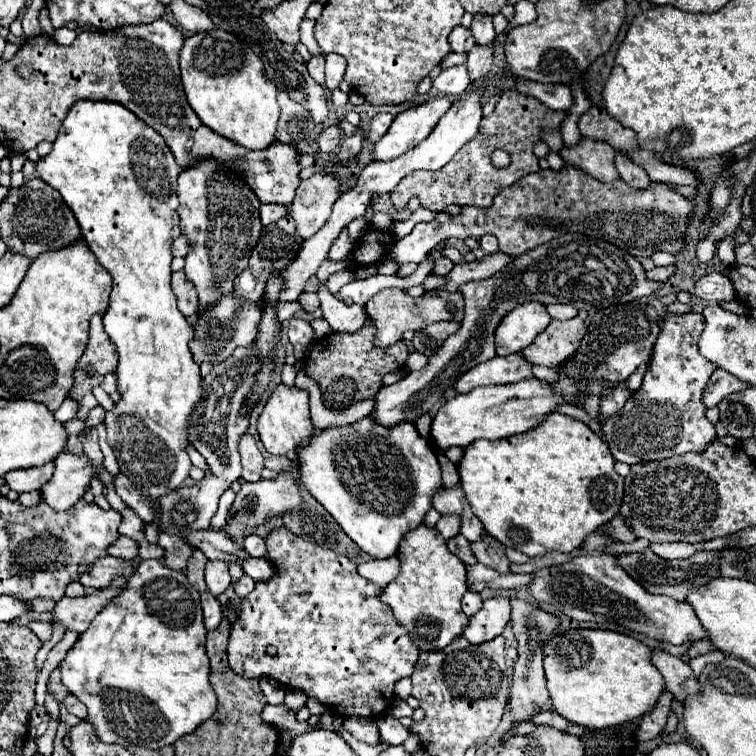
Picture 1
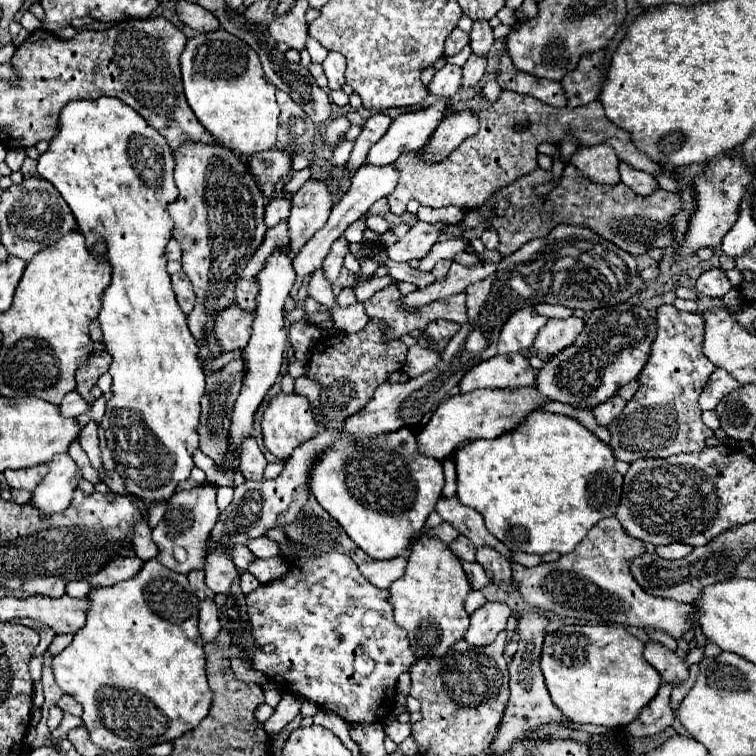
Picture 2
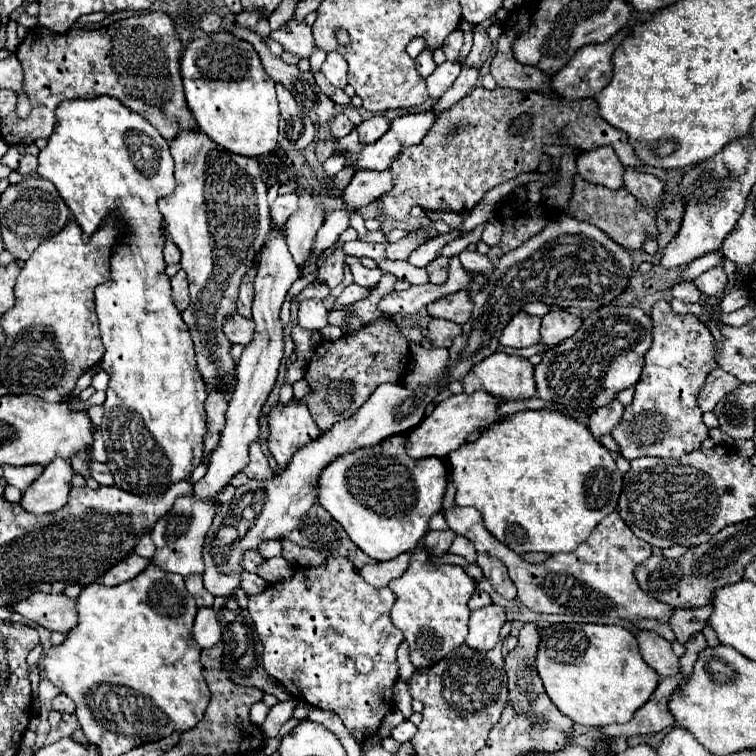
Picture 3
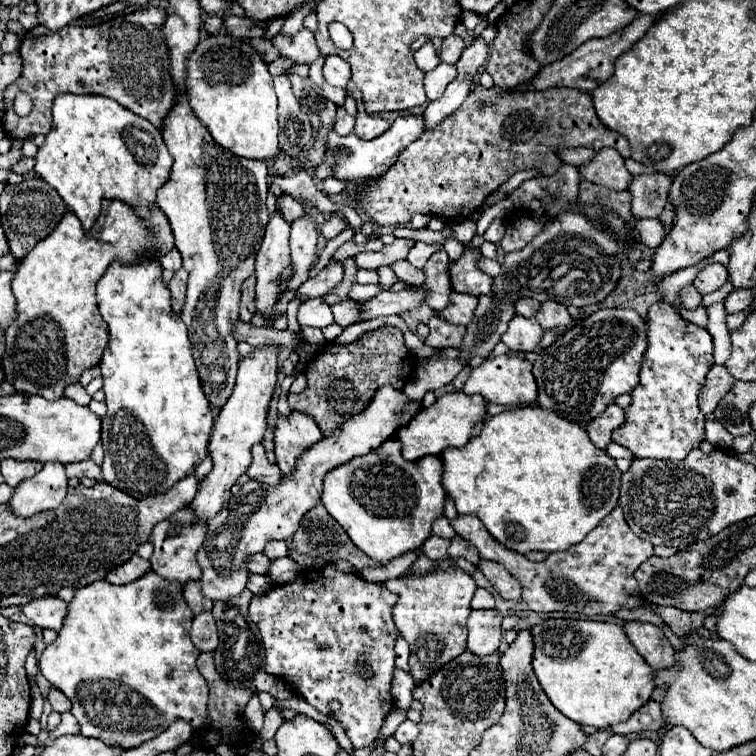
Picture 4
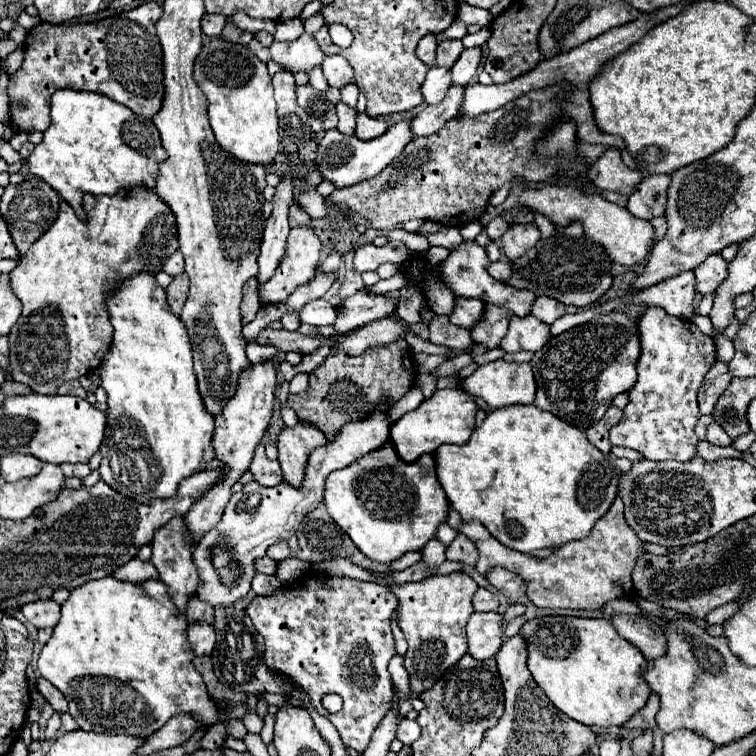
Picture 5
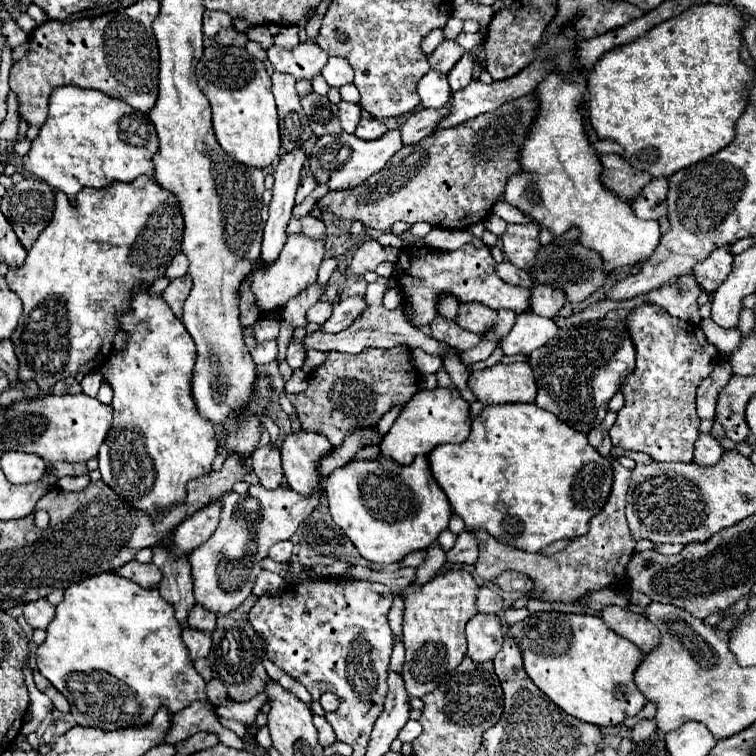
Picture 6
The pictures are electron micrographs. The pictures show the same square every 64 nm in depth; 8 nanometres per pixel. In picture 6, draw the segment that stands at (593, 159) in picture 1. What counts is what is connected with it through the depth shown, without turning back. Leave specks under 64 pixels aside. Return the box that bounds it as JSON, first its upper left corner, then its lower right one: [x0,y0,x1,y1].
[600,154,652,200]

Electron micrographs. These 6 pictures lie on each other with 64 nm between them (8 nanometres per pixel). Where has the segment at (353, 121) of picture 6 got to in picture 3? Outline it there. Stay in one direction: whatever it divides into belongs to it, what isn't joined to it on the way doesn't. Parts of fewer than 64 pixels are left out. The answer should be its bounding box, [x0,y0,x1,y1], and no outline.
[330,114,354,140]

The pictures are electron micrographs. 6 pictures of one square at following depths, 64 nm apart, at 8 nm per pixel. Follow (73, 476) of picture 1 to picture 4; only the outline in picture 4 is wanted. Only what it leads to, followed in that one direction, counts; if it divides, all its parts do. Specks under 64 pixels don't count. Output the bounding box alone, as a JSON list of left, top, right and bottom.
[10,462,68,516]

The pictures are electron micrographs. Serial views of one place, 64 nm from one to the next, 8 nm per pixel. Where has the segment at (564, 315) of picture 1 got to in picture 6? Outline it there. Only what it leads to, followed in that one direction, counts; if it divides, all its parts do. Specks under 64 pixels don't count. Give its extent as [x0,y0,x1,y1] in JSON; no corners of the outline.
[394,244,530,326]

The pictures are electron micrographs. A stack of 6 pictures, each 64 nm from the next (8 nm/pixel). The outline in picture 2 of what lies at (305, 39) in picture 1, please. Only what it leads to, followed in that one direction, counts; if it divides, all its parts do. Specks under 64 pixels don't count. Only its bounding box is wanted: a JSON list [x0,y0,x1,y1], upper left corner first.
[306,36,328,62]

